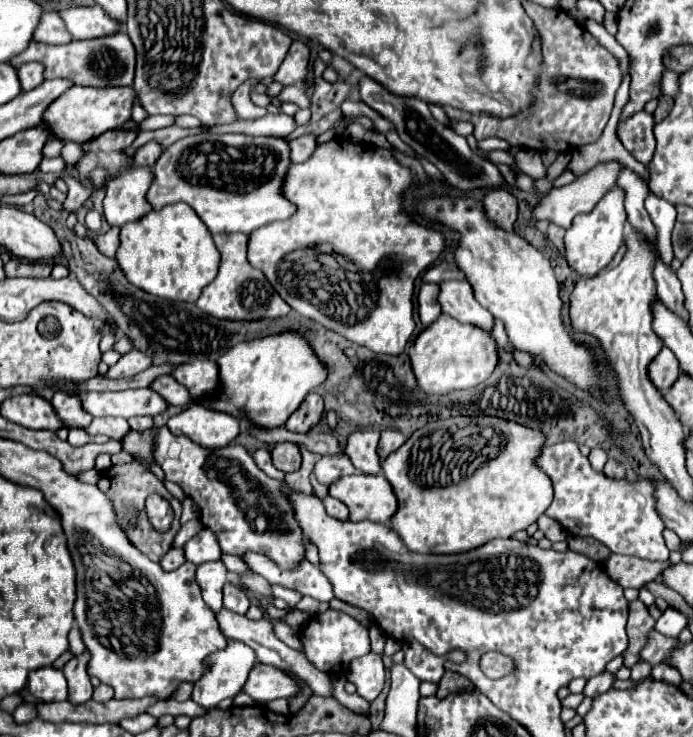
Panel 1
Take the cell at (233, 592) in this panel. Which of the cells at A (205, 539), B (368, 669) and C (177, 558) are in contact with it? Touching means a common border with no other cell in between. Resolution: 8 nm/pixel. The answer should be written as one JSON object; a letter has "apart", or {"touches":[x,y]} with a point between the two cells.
{"A":"apart","B":"apart","C":"apart"}

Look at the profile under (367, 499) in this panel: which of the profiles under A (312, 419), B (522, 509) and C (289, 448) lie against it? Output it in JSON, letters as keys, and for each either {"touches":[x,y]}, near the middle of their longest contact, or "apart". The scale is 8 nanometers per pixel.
{"A":"apart","B":{"touches":[393,494]},"C":"apart"}

